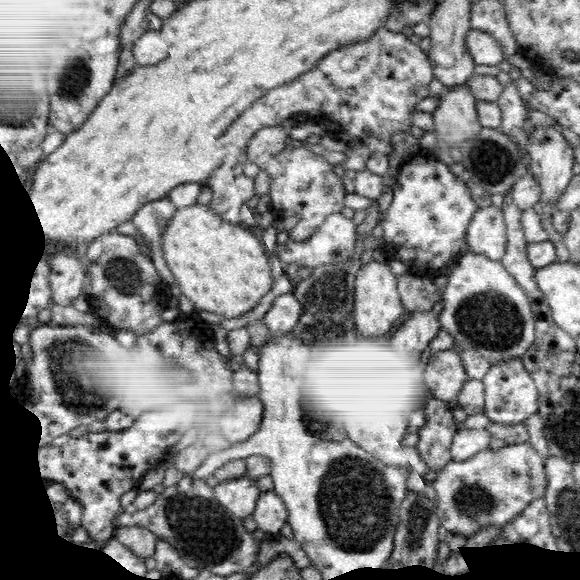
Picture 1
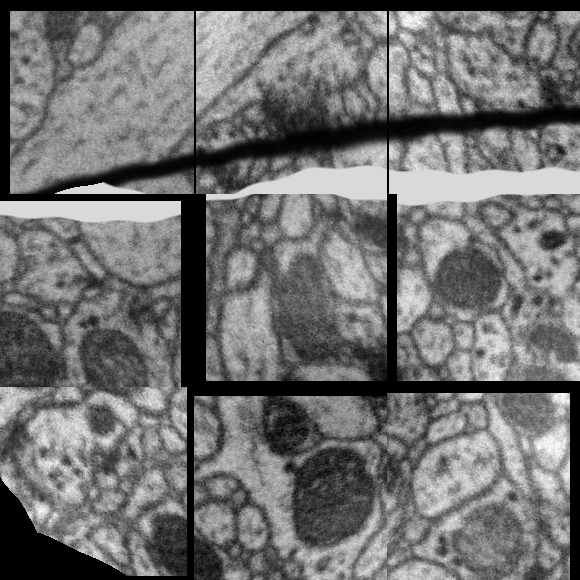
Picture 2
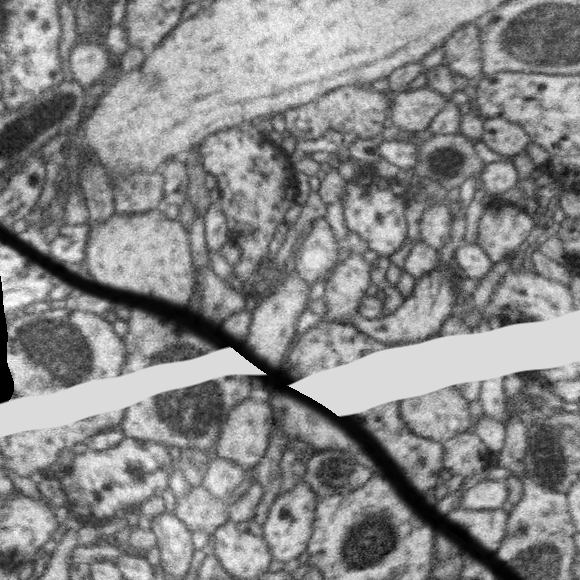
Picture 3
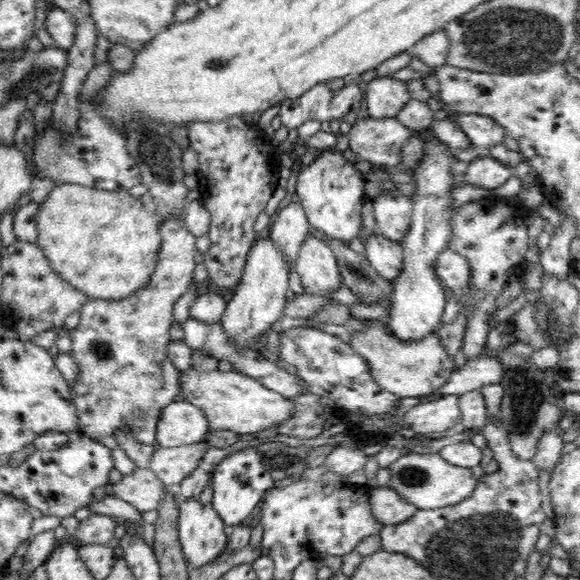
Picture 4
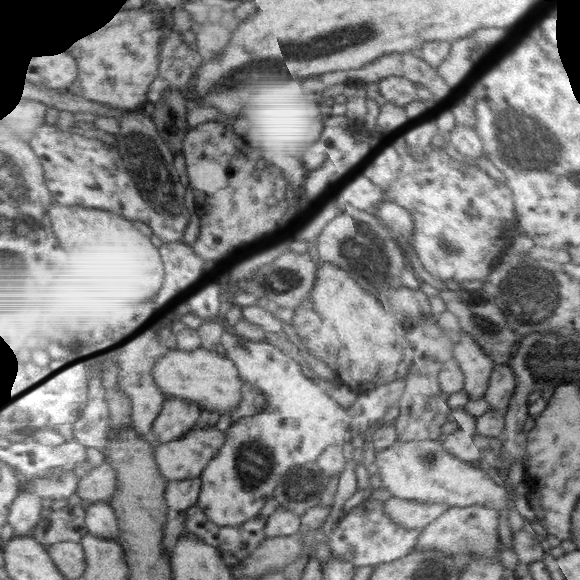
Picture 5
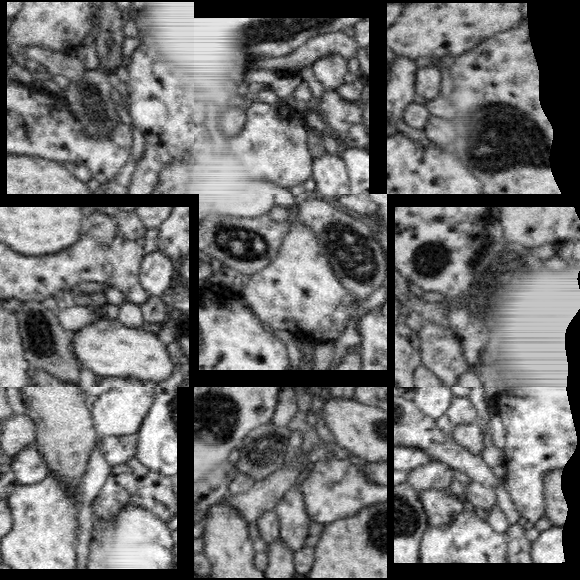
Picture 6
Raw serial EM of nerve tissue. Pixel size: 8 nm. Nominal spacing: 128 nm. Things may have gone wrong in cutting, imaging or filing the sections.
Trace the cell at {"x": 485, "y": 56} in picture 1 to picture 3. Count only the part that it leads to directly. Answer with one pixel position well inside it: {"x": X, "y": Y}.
{"x": 461, "y": 56}

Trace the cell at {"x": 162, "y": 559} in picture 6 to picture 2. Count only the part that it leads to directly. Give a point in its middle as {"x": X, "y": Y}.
{"x": 217, "y": 523}

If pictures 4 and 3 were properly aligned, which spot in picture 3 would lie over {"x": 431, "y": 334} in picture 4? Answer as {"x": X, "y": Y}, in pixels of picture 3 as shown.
{"x": 442, "y": 321}

